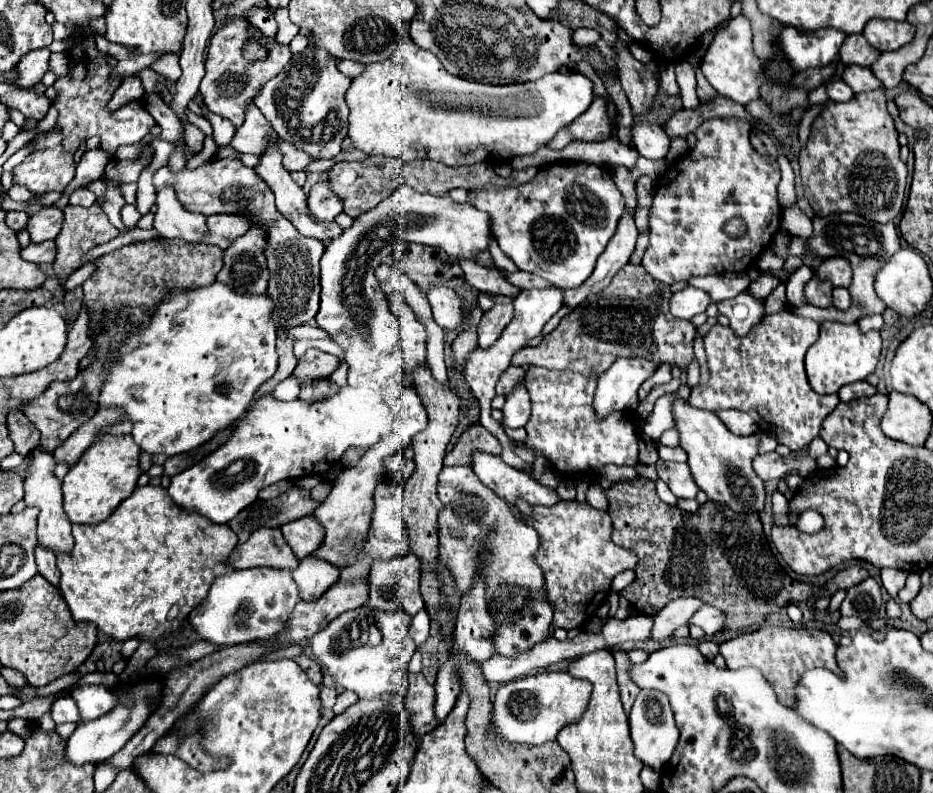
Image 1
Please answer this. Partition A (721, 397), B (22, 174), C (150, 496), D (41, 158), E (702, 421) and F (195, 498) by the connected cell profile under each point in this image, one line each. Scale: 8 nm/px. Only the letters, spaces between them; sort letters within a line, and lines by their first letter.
A
B D
C
E
F

